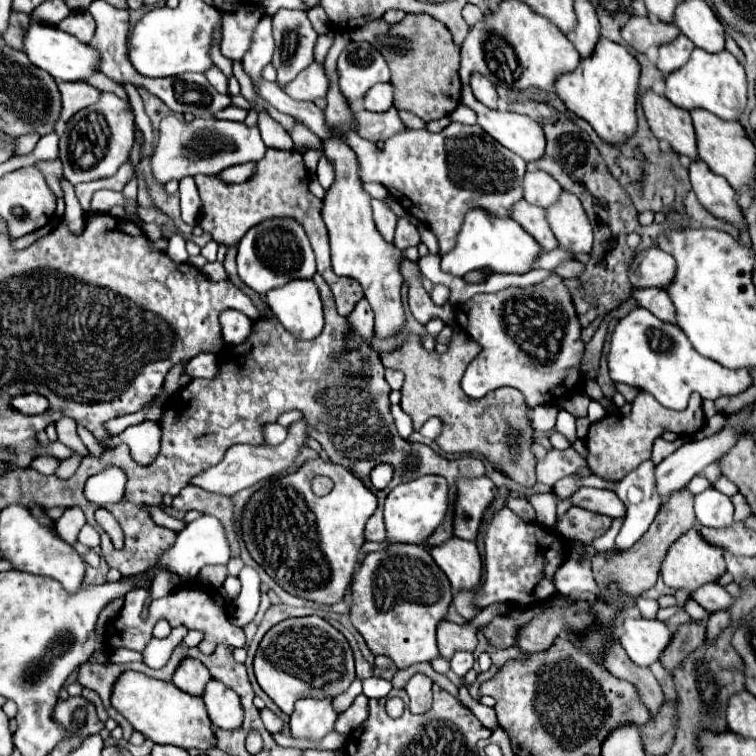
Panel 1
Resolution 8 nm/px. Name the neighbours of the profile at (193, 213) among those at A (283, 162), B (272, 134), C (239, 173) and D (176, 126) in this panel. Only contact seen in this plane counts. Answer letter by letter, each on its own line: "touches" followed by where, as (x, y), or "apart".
A: touches (199, 198)
B: apart
C: apart
D: touches (185, 177)

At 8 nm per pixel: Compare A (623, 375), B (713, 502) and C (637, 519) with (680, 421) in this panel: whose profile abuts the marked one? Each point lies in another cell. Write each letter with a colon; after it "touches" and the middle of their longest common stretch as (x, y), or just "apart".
A: touches (667, 406)
B: apart
C: touches (634, 468)

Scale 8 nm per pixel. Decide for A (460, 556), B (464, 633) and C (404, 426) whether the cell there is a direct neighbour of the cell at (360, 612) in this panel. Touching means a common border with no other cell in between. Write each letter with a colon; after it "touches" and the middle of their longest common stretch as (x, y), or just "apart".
A: touches (443, 571)
B: touches (436, 637)
C: apart

